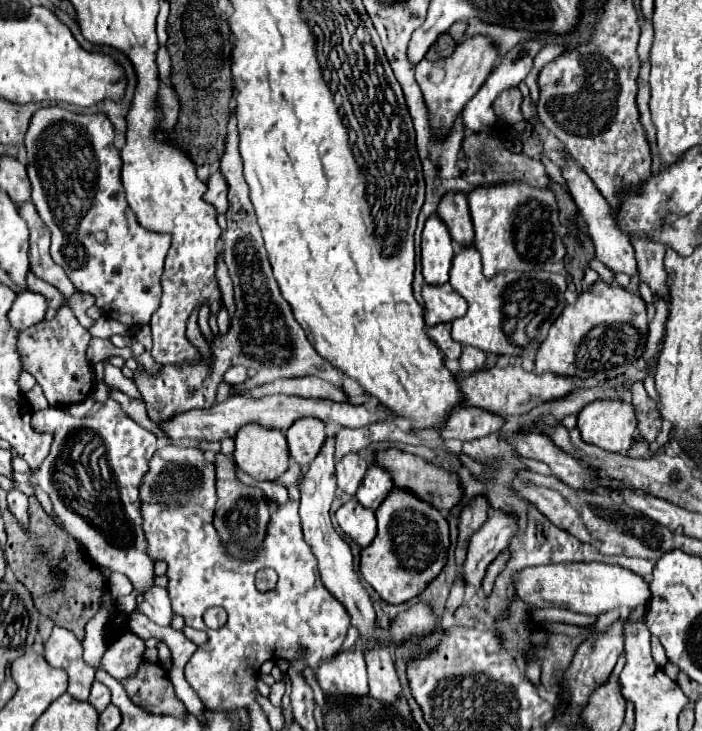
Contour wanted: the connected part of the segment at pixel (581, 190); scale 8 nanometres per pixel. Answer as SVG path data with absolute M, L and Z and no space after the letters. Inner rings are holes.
M570 159L568 165L562 169L562 175L568 181L570 195L572 195L574 203L576 203L576 207L580 209L584 221L588 223L588 231L590 231L590 237L592 237L594 247L596 247L596 259L602 261L614 273L626 273L626 275L634 277L638 273L638 269L636 269L636 257L634 257L634 251L632 251L632 243L616 227L616 223L612 219L612 213L610 213L608 201L600 195L600 191L592 183L592 179L582 171L582 167L578 167L576 161Z

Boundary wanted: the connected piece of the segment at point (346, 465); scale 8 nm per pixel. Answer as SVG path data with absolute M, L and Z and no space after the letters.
M346 455L344 459L340 459L336 463L336 477L338 477L338 487L348 493L354 495L356 489L362 483L362 477L368 469L368 461L360 455Z

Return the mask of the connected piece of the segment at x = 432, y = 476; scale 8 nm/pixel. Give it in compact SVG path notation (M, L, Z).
M396 447L392 449L384 449L384 451L376 451L372 455L372 465L380 465L384 467L390 475L392 475L392 481L396 487L400 489L408 489L412 491L418 499L424 499L424 503L436 507L440 513L448 513L458 501L460 501L460 485L458 485L458 477L454 473L446 473L442 467L436 467L428 461L424 461L422 457L418 455L412 455L412 453L404 453Z

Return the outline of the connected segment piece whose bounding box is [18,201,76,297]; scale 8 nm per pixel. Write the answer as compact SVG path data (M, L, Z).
M32 201L20 205L20 217L26 221L30 229L30 271L42 281L56 287L64 297L72 297L76 293L72 281L66 277L62 267L58 267L50 257L50 231L44 227L36 207Z

